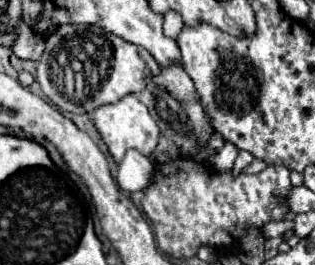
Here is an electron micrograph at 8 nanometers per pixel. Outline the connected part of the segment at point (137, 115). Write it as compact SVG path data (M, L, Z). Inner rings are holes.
M127 95L127 97L123 97L117 103L99 107L93 113L93 123L95 123L95 127L101 133L105 145L109 147L109 153L113 155L113 159L117 163L121 163L121 159L123 159L127 149L137 149L143 155L151 155L151 151L155 149L155 145L159 141L159 135L161 135L159 133L159 125L151 117L149 109L135 95Z

